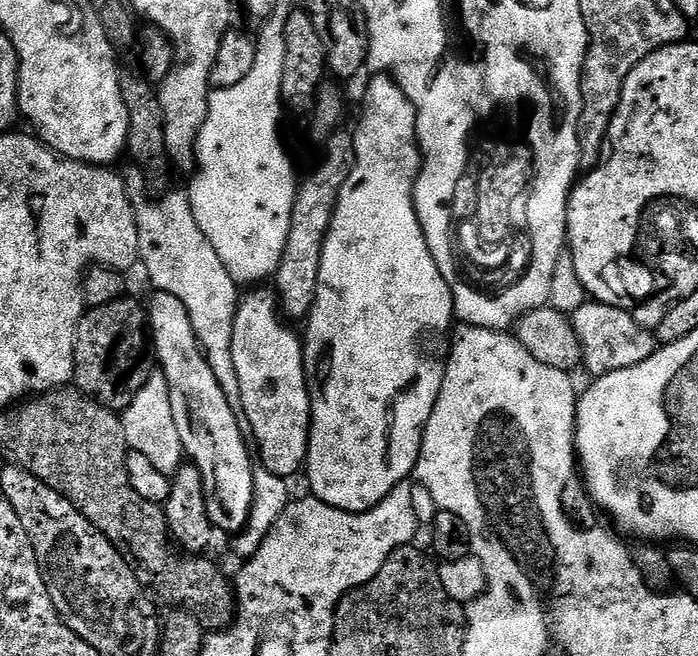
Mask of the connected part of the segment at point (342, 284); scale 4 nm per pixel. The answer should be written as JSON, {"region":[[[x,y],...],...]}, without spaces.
{"region":[[[376,74],[371,78],[373,80],[369,82],[368,89],[364,92],[364,113],[360,116],[360,125],[354,128],[352,173],[348,176],[346,186],[342,186],[338,206],[334,210],[334,218],[326,234],[326,242],[322,250],[322,266],[318,270],[318,290],[314,298],[314,306],[306,317],[308,329],[302,332],[304,369],[308,375],[308,393],[312,399],[312,429],[308,431],[308,459],[306,461],[308,484],[312,487],[309,489],[316,499],[335,508],[356,513],[370,511],[386,498],[386,494],[393,492],[398,485],[405,483],[415,473],[416,463],[420,457],[420,447],[424,441],[424,427],[426,422],[430,422],[430,414],[442,390],[442,378],[448,365],[448,350],[454,331],[452,291],[448,280],[442,278],[442,270],[438,270],[430,254],[430,246],[426,246],[424,231],[416,213],[414,175],[412,176],[412,155],[418,152],[417,145],[414,143],[417,139],[416,107],[408,101],[404,91],[391,76]]]}

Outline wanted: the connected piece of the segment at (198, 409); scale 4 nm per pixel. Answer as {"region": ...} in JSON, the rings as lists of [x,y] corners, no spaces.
{"region":[[[156,292],[150,304],[150,328],[154,333],[154,352],[164,363],[162,375],[169,383],[170,410],[178,438],[182,438],[185,457],[204,479],[206,510],[213,529],[229,534],[242,532],[248,524],[254,498],[253,453],[249,441],[242,438],[234,410],[214,378],[214,370],[201,356],[200,344],[192,335],[186,306],[174,294]]]}

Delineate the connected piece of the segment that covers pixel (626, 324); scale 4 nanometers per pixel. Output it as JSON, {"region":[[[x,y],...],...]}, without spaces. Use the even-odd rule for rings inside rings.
{"region":[[[585,302],[570,319],[584,351],[583,367],[588,367],[589,377],[599,378],[607,372],[626,370],[638,366],[655,354],[658,341],[649,329],[643,328],[627,308],[615,308],[599,302]]]}

